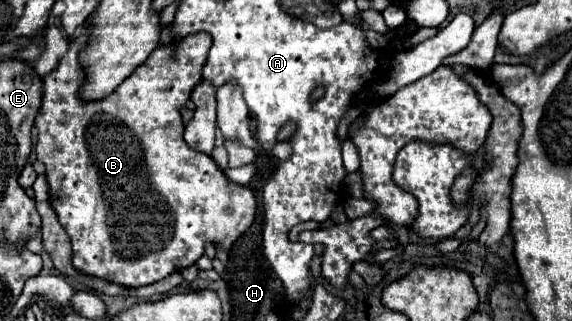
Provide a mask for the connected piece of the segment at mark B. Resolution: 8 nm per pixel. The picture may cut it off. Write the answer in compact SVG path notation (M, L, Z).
M84 23L80 35L70 41L68 53L60 59L58 67L44 77L44 97L36 117L38 141L34 149L38 161L46 165L50 205L72 241L74 269L108 283L136 289L194 265L204 255L206 241L230 249L252 225L256 199L248 187L228 181L212 157L192 151L182 137L184 123L180 111L190 99L194 85L202 81L202 65L212 45L208 33L186 35L180 41L156 47L152 57L136 67L110 97L106 95L96 101L84 101L80 93L88 81L80 65L80 51L88 45L88 39L90 25Z

